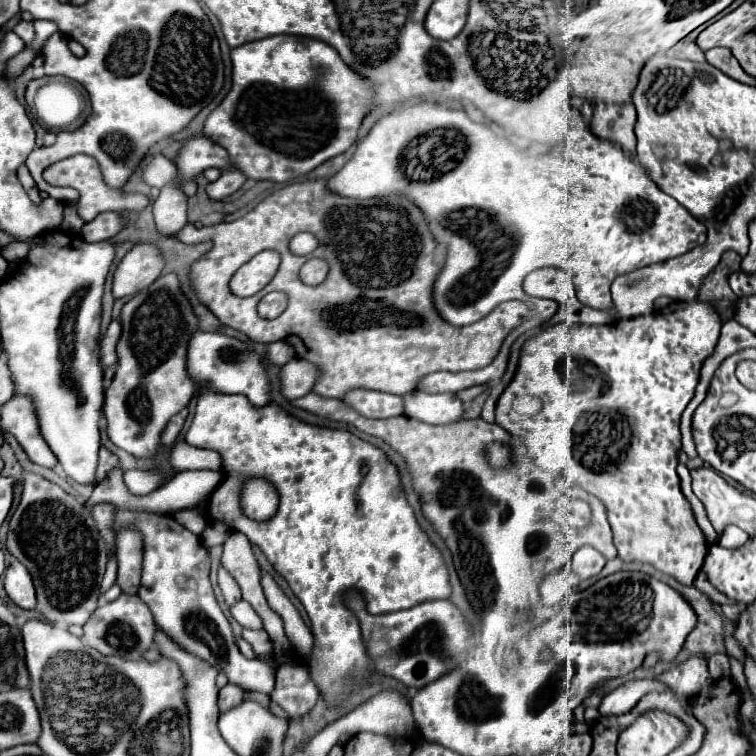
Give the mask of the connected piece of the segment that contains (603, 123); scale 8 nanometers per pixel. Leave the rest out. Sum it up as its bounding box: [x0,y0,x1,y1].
[589,105,637,157]

